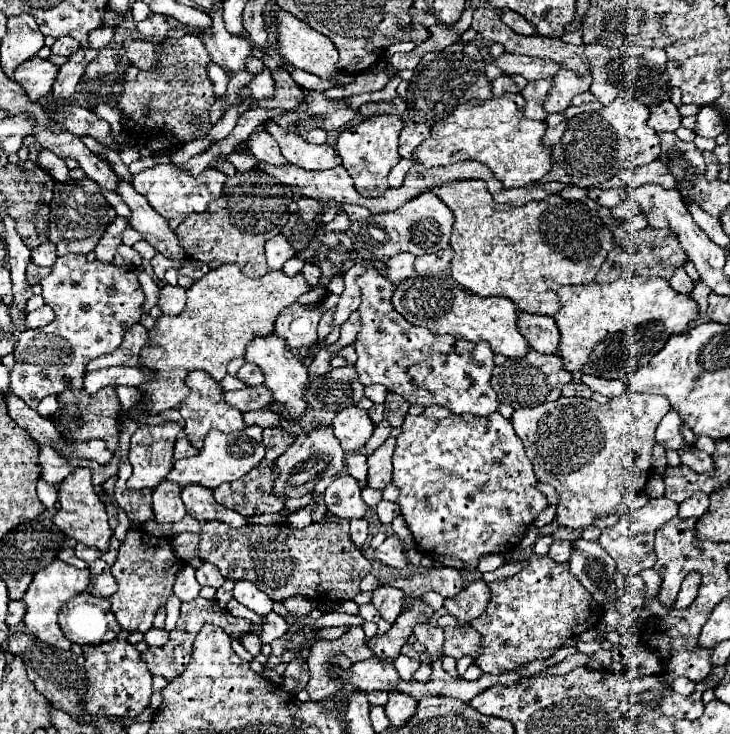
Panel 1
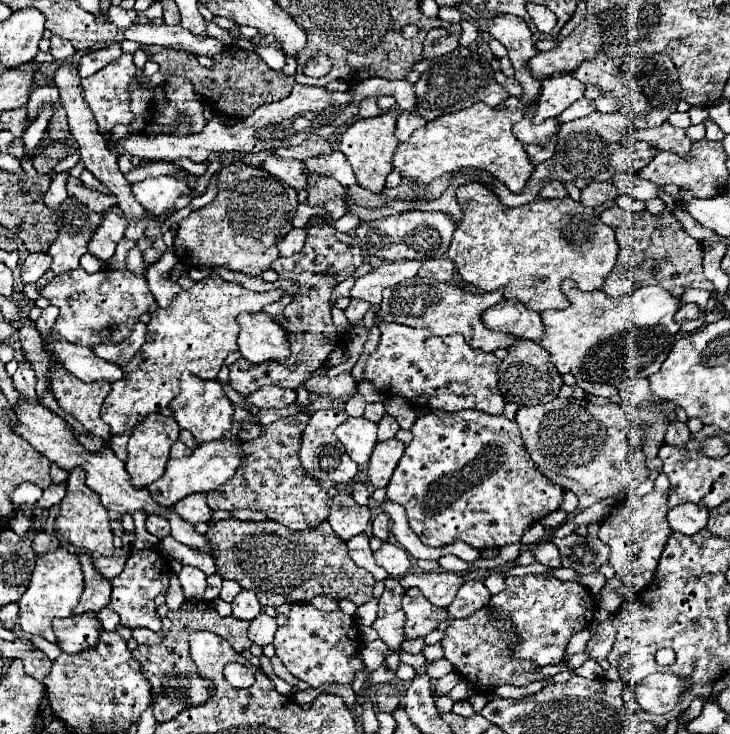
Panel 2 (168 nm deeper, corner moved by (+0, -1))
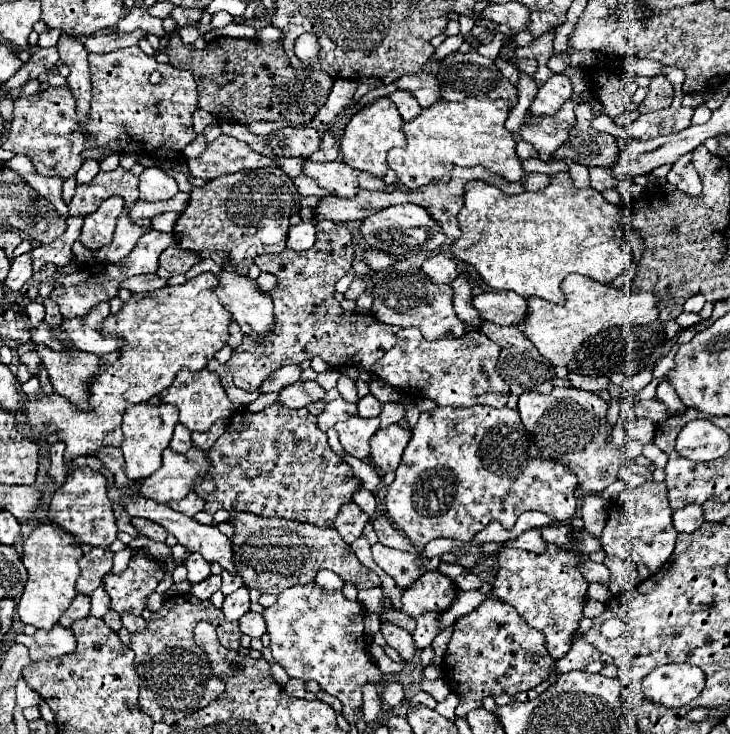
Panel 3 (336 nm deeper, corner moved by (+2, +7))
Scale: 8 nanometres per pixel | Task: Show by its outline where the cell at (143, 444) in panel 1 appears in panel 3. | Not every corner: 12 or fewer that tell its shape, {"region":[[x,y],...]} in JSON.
{"region":[[134,404],[124,412],[130,480],[162,466],[178,408]]}

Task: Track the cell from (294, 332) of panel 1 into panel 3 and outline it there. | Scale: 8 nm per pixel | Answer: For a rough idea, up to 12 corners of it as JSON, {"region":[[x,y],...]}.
{"region":[[260,272],[254,282],[262,294],[276,288],[274,274]]}

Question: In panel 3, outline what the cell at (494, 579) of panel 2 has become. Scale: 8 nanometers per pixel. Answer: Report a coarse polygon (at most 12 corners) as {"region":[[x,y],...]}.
{"region":[[514,606],[454,622],[442,678],[456,716],[536,688],[554,658]]}

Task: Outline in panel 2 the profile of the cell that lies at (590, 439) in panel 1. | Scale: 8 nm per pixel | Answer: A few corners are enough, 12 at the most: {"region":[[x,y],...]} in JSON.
{"region":[[554,398],[516,414],[542,474],[580,510],[638,476],[620,404]]}

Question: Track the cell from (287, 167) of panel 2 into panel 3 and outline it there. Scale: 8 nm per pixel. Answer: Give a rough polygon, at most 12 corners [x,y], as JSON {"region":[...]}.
{"region":[[306,160],[302,176],[340,198],[352,198],[358,170],[342,160]]}

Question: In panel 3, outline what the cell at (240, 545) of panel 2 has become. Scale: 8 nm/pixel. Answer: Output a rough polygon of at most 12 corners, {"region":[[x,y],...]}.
{"region":[[238,512],[232,552],[262,594],[332,570],[380,586],[336,528]]}

